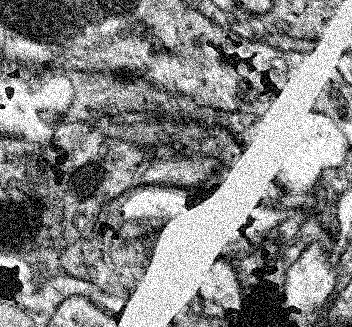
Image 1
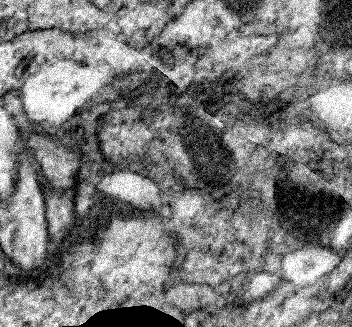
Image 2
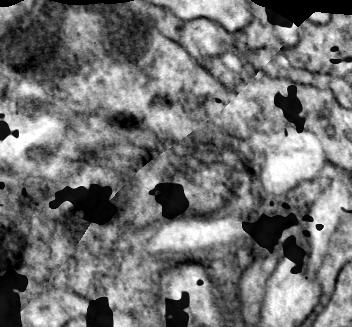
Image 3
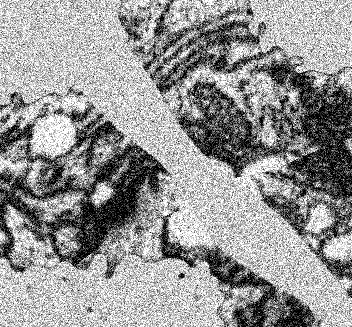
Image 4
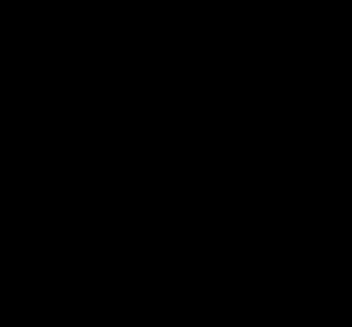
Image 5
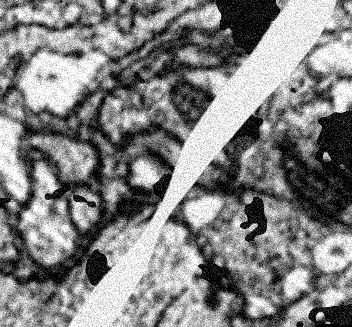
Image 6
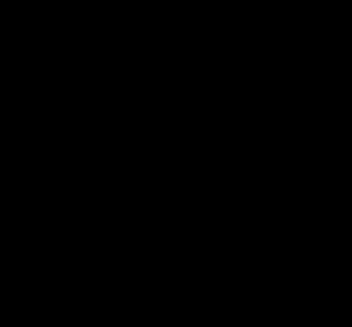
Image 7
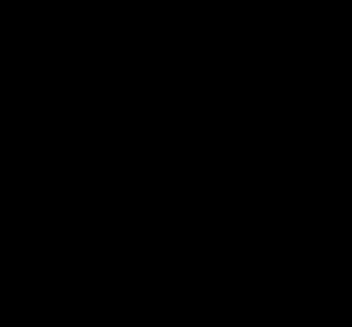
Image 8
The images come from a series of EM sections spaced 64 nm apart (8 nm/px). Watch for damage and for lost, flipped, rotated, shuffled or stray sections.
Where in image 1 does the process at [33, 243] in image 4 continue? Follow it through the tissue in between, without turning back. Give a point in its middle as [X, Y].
[307, 286]

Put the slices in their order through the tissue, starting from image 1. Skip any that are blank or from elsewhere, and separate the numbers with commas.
1, 3, 2, 6, 4

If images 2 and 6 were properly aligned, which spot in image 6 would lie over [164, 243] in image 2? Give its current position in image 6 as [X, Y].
[186, 253]

